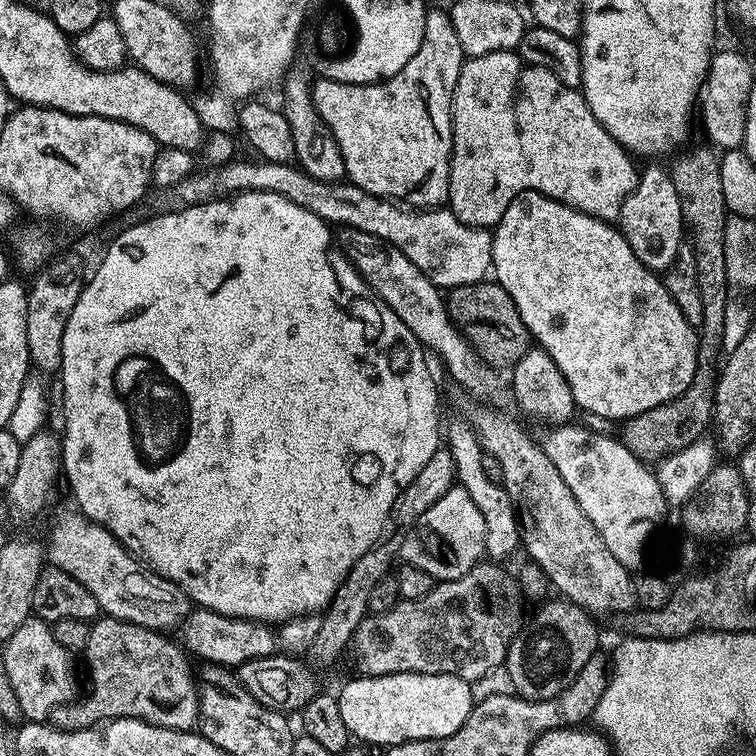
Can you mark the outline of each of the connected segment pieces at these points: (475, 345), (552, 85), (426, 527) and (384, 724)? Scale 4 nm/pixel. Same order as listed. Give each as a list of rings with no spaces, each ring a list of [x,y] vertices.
[[[481,282],[458,286],[447,293],[446,303],[454,326],[468,339],[474,351],[489,368],[511,370],[522,358],[522,354],[528,352],[528,327],[526,322],[522,322],[522,314],[518,314],[518,306],[514,306],[514,298],[506,294],[502,285]]]
[[[515,51],[469,56],[465,59],[452,95],[452,161],[448,175],[448,198],[446,201],[447,207],[464,224],[475,228],[491,229],[502,218],[502,214],[506,214],[506,206],[510,206],[510,202],[514,202],[514,198],[523,192],[541,192],[543,196],[549,196],[552,200],[562,202],[571,208],[577,208],[580,212],[590,214],[599,220],[619,221],[622,202],[632,192],[638,175],[638,168],[632,165],[631,159],[633,160],[633,157],[628,149],[622,147],[605,130],[602,122],[598,122],[598,118],[594,118],[583,91],[568,88],[562,82],[558,82],[558,78],[554,78],[554,74],[550,74],[550,70],[542,70],[542,66],[524,63]]]
[[[453,486],[444,497],[436,502],[424,514],[420,521],[406,532],[402,553],[403,563],[413,564],[438,582],[462,578],[476,564],[485,559],[486,522],[482,522],[482,510],[474,506],[474,498],[466,490]]]
[[[403,672],[402,674],[386,674],[385,676],[357,675],[341,692],[336,701],[338,710],[342,710],[342,722],[346,722],[349,737],[361,740],[364,744],[401,744],[411,740],[429,740],[430,738],[446,738],[454,734],[466,722],[472,712],[474,699],[472,685],[469,681],[450,674],[418,674]]]

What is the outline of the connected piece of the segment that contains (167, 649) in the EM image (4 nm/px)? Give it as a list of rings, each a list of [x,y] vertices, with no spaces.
[[[100,618],[92,624],[90,642],[82,653],[88,659],[88,693],[79,700],[73,698],[66,704],[52,709],[50,723],[63,732],[94,728],[109,720],[120,717],[145,720],[159,728],[169,728],[179,732],[191,732],[200,723],[201,685],[196,685],[196,672],[192,669],[189,653],[179,643],[167,640],[163,631],[143,628],[137,624],[126,624],[123,620]]]

